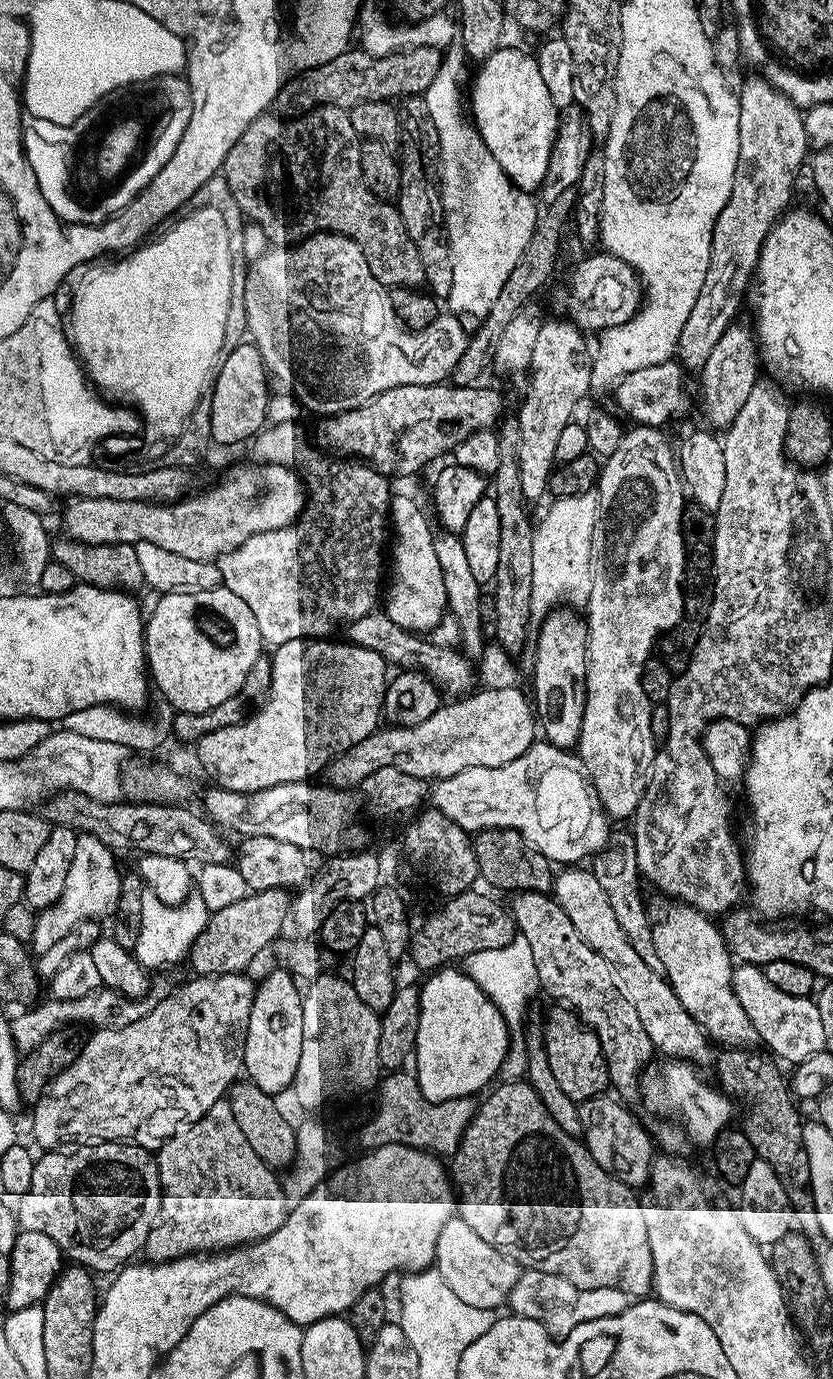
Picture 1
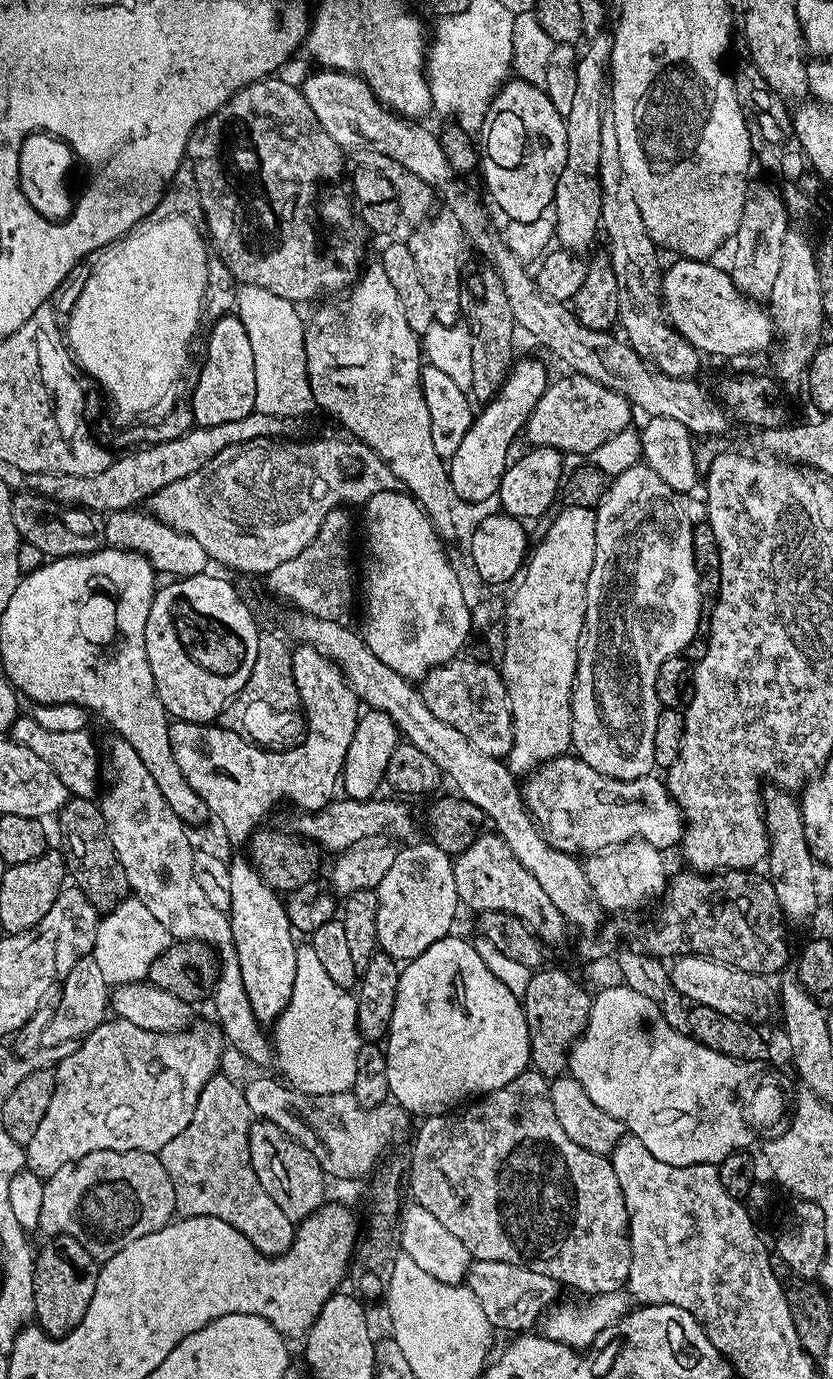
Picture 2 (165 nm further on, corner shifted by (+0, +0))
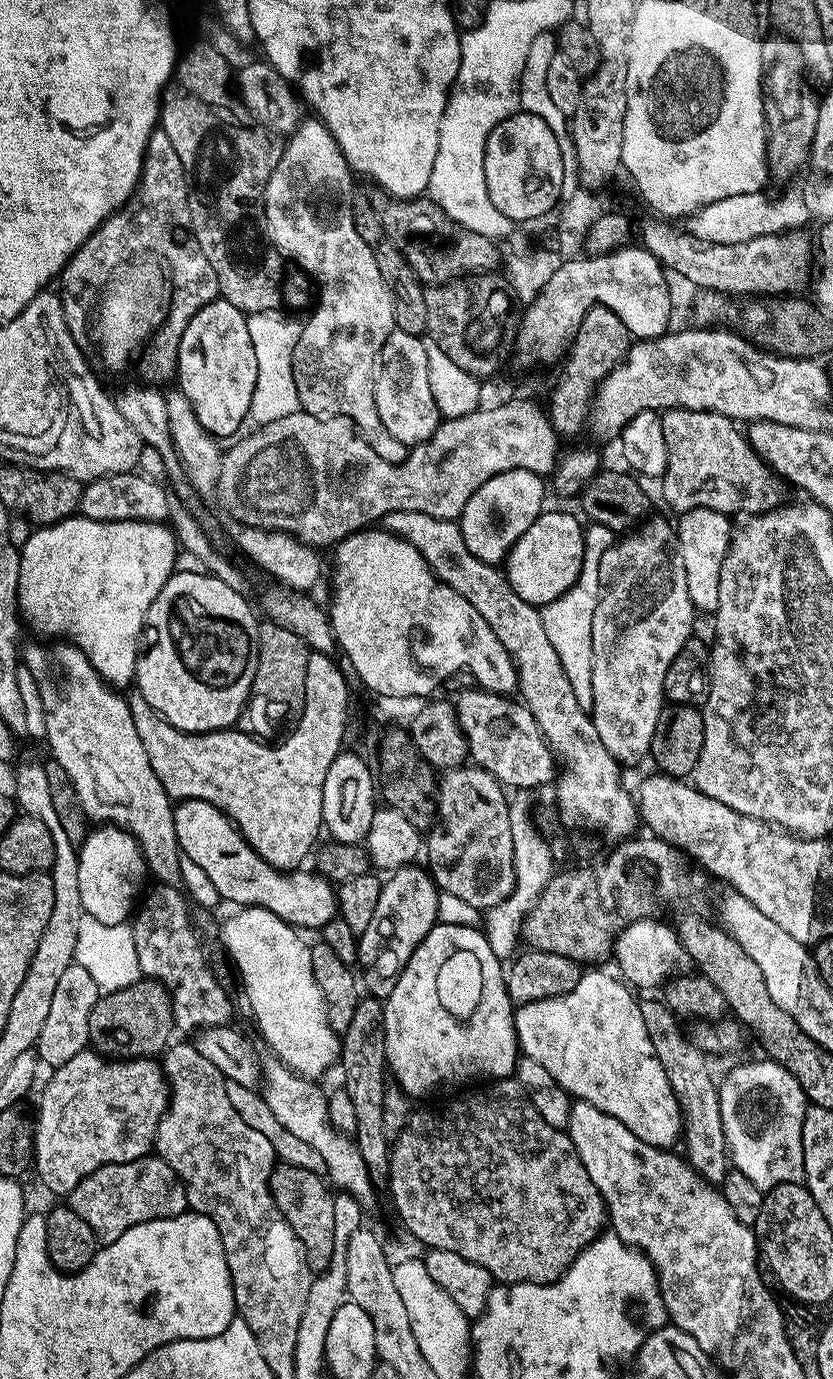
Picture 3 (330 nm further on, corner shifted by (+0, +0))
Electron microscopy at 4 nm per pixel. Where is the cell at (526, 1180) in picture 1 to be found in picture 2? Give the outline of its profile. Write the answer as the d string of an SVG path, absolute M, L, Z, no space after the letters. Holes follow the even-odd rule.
M538 1071L523 1072L514 1082L506 1082L498 1090L479 1097L469 1103L463 1111L456 1110L451 1114L430 1116L416 1132L416 1141L412 1144L412 1164L407 1165L406 1180L410 1185L410 1196L417 1204L421 1204L466 1250L477 1260L493 1260L520 1264L522 1267L544 1274L547 1278L556 1280L565 1289L573 1288L576 1292L585 1292L585 1297L595 1298L608 1296L611 1292L620 1292L627 1285L630 1274L630 1238L628 1237L628 1211L622 1198L622 1186L618 1186L618 1174L614 1174L611 1159L598 1154L590 1154L590 1150L582 1150L578 1142L570 1142L570 1137L562 1126L558 1126L558 1118L554 1118L554 1106L550 1106L548 1097L549 1081Z

